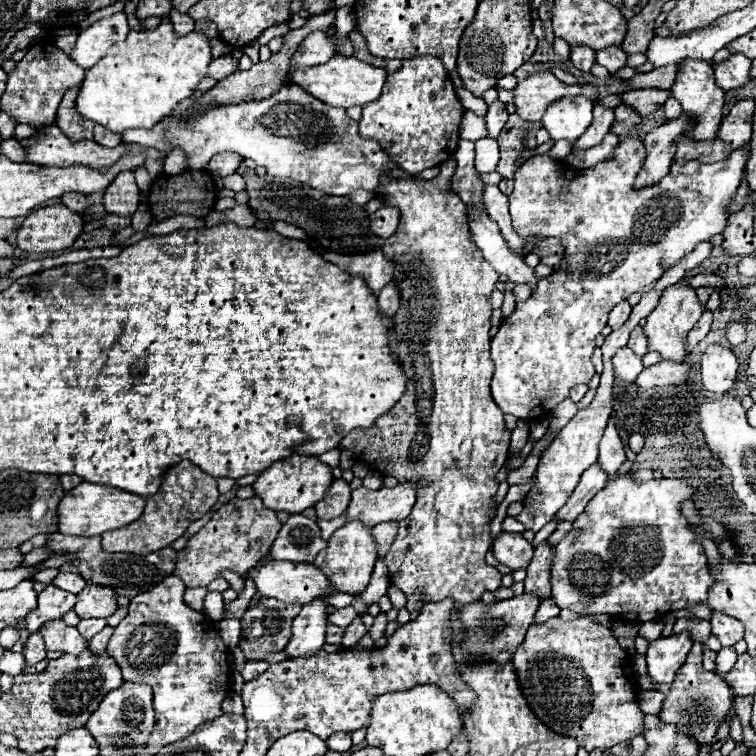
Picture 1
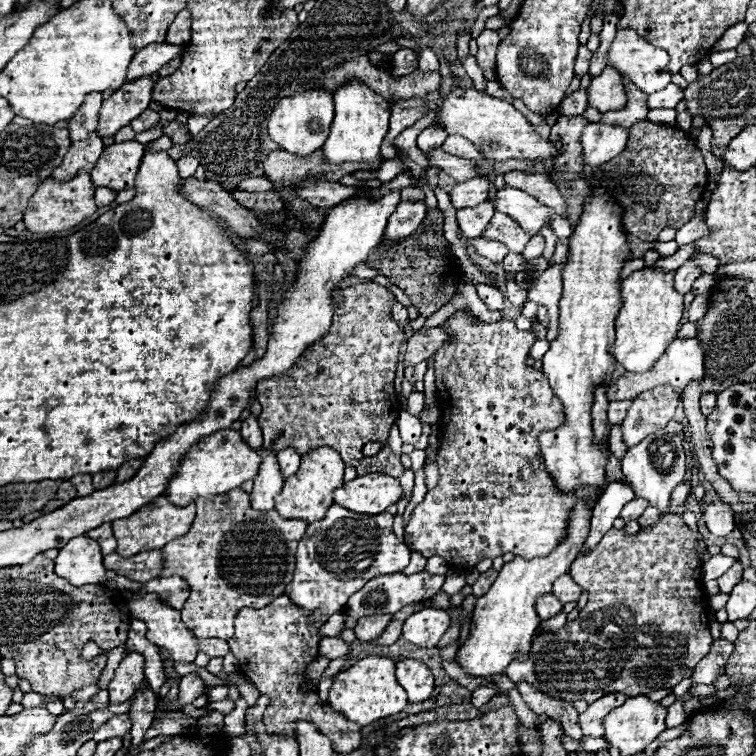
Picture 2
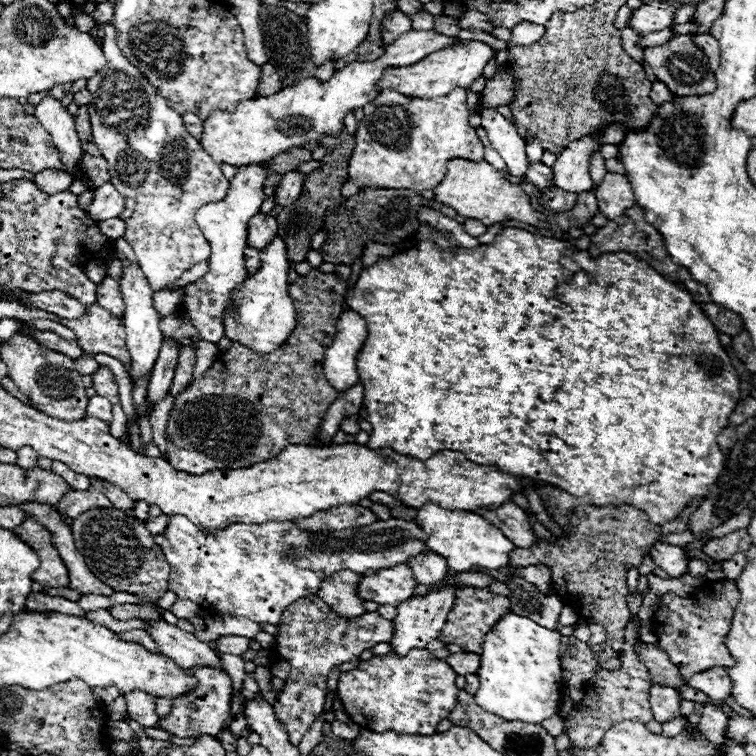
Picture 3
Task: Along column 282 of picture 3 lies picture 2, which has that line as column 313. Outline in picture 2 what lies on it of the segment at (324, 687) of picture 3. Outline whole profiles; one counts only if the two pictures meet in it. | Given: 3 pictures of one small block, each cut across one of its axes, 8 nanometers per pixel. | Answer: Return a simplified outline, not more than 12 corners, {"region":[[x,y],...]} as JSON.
{"region":[[288,596],[244,608],[228,640],[270,704],[268,734],[306,718],[340,754],[362,726],[302,692],[328,622]]}

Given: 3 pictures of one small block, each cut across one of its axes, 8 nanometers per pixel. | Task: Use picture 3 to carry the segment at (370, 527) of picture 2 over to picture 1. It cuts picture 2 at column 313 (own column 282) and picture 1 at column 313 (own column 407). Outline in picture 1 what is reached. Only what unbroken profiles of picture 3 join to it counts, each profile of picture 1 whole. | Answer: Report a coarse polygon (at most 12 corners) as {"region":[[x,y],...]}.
{"region":[[292,514],[272,544],[274,560],[314,562],[328,542],[316,520]]}

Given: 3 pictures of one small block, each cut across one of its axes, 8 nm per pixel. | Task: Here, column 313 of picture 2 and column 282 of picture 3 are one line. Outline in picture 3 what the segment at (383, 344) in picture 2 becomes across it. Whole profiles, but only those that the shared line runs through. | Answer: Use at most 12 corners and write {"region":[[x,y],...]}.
{"region":[[348,282],[288,286],[272,354],[232,342],[174,398],[168,462],[200,476],[316,444]]}

